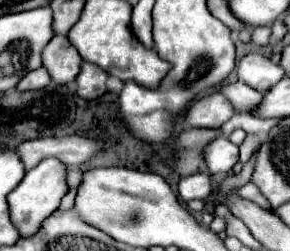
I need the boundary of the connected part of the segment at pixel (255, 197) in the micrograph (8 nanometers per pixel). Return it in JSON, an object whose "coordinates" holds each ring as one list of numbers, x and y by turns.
{"coordinates":[[251,182,249,184,245,184,241,190,237,190,237,194,241,196,241,198,245,198,245,200,253,200,255,204,259,204,261,208,267,208,267,210,271,210,271,204,263,198,263,194,257,190,257,186,253,186]]}

